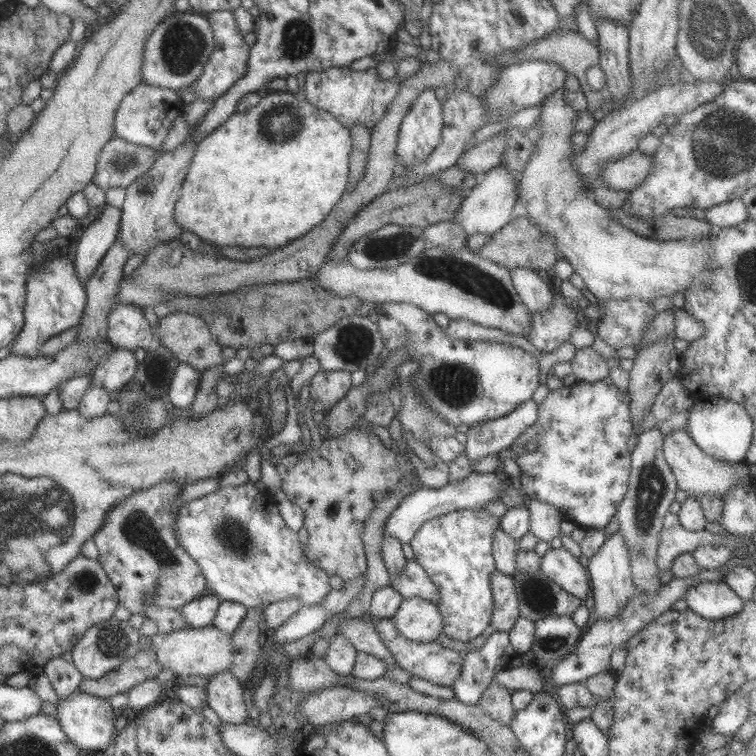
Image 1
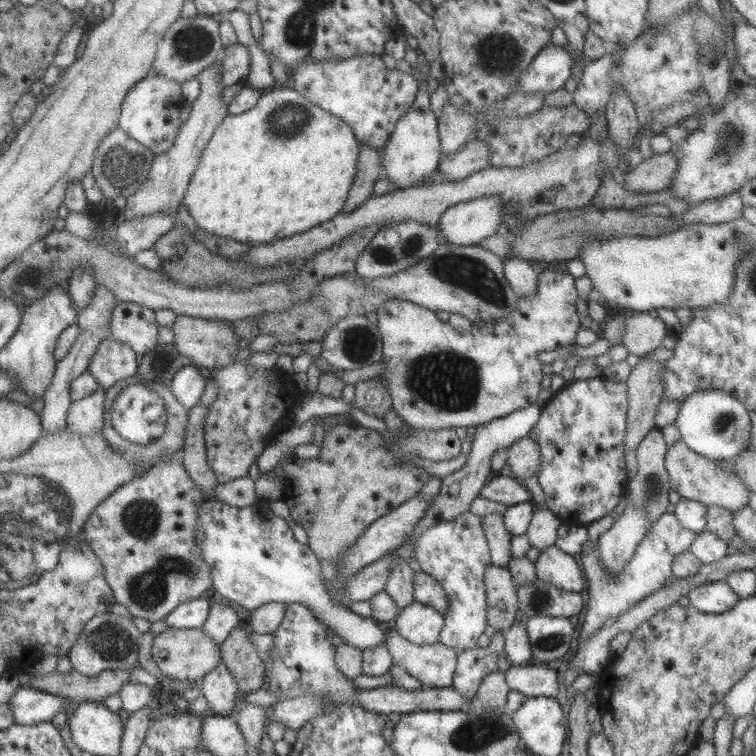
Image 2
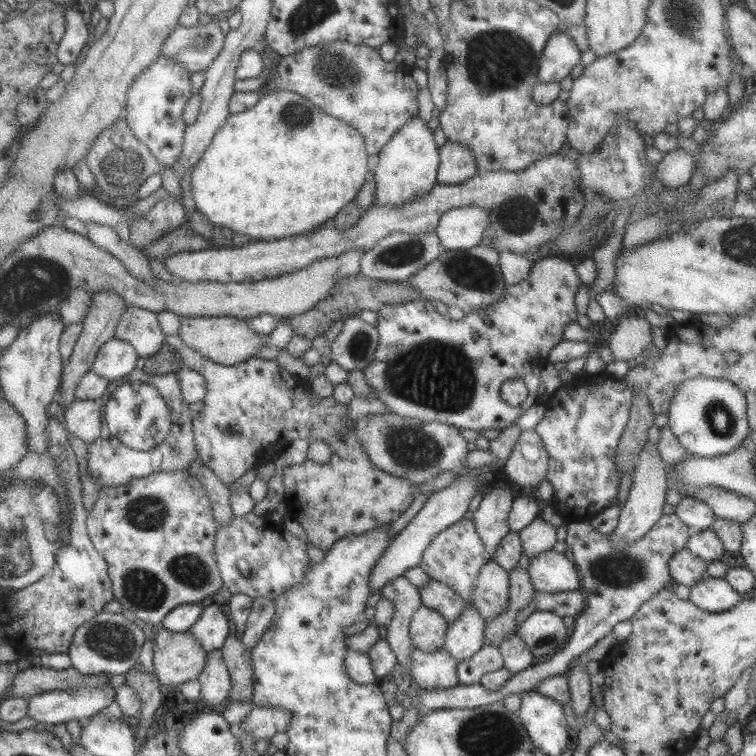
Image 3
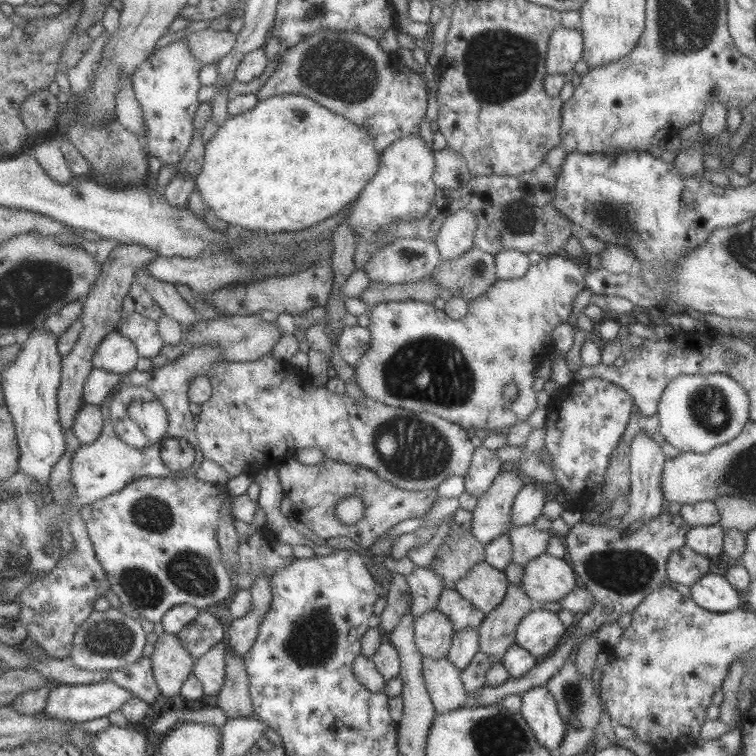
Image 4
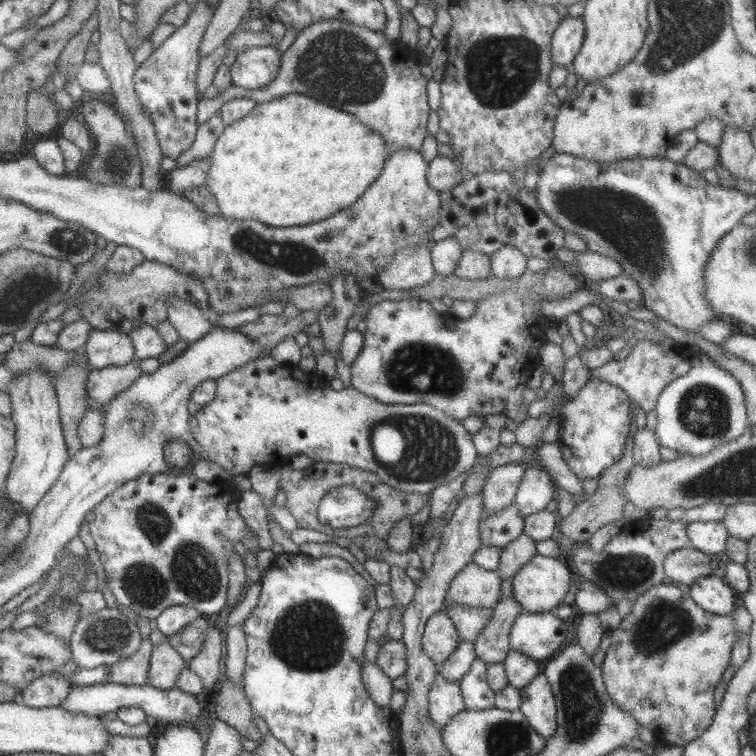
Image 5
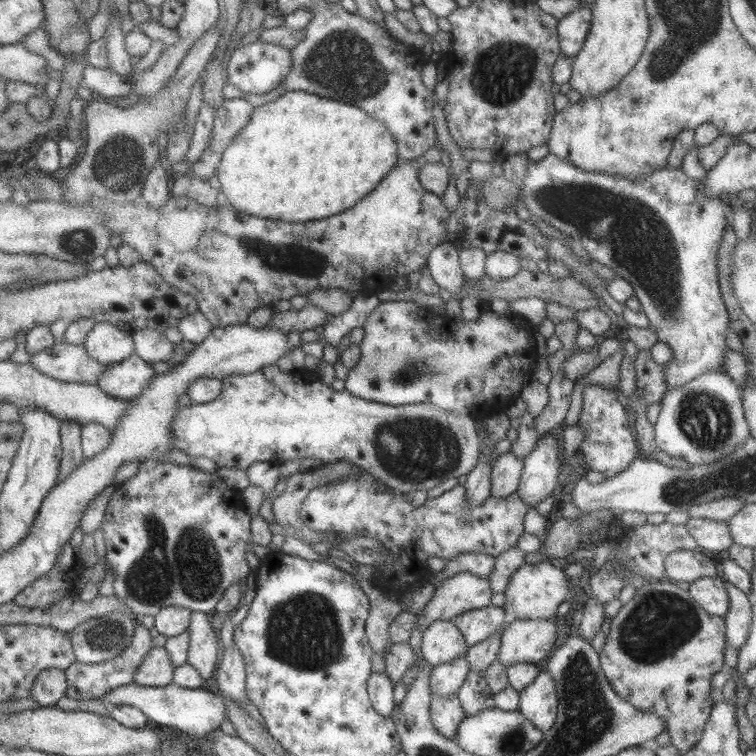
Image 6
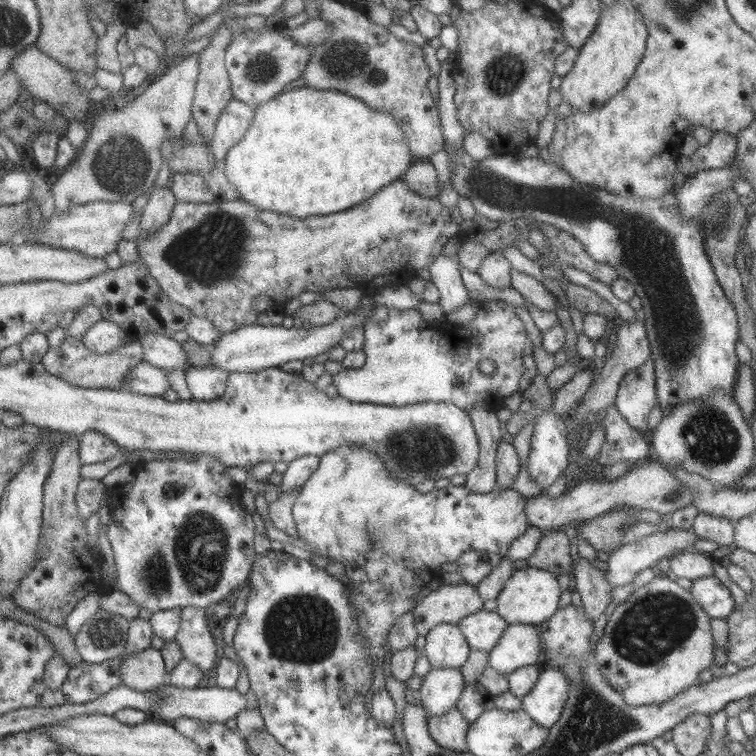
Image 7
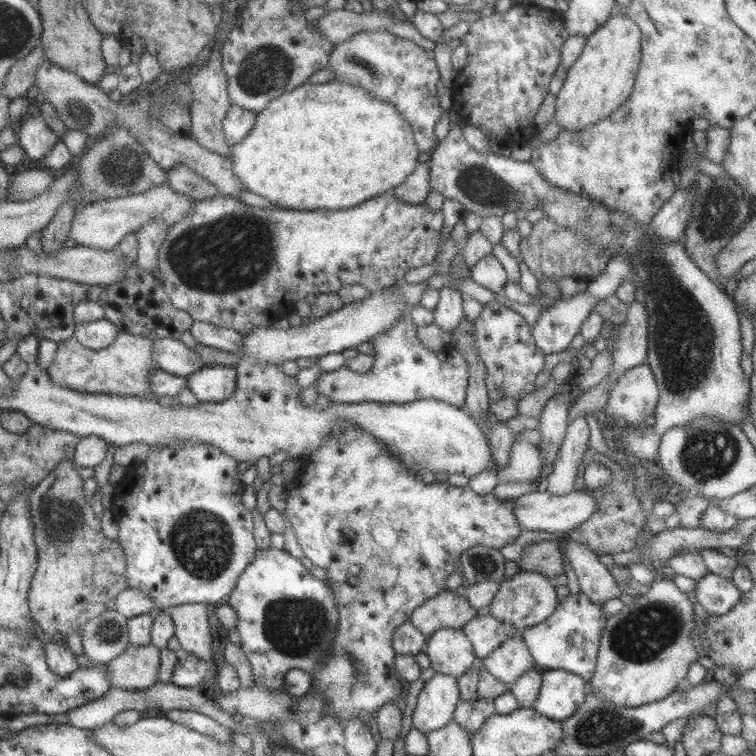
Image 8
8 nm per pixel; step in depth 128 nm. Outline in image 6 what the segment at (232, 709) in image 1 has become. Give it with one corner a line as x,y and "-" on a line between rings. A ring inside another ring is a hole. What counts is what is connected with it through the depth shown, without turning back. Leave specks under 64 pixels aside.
193,611
188,632
190,641
186,662
196,668
207,683
218,668
218,654
220,654
220,644
211,626
210,616

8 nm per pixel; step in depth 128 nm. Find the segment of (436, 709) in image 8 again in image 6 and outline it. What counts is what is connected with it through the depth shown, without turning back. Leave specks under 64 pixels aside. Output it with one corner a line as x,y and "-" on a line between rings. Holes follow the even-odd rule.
464,654
453,661
432,668
432,674
430,674
432,694
442,696
458,694
460,687
471,671
470,663
466,657
467,655

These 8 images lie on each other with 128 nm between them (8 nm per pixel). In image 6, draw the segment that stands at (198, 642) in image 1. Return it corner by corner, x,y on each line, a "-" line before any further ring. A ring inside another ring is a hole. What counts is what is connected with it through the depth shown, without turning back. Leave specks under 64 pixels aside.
156,646
142,660
132,683
149,687
165,687
172,683
175,666
171,663
170,656
166,648

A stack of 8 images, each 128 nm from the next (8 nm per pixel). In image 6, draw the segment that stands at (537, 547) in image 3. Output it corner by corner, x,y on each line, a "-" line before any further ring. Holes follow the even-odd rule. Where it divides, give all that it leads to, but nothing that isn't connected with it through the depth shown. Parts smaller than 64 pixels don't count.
514,546
496,557
495,568
487,578
490,580
493,594
506,591
514,572
517,572
526,563
525,556
526,553
520,547

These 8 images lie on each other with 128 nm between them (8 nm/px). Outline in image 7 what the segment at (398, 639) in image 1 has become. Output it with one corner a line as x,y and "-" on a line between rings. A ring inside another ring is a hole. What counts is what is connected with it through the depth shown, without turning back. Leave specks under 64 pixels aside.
457,708
448,710
443,716
429,718
428,730
438,745
450,751
468,751
466,735
468,720

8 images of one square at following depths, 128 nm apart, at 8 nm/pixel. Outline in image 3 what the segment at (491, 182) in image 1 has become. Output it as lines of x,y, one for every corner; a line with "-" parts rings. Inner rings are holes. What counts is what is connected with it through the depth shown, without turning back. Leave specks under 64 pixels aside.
464,206
448,209
435,232
443,250
466,250
480,245
490,225
488,211
482,207

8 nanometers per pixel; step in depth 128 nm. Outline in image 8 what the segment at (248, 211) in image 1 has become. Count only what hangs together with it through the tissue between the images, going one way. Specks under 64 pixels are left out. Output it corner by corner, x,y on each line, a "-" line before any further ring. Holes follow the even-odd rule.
330,80
326,84
302,84
298,88
278,96
272,100
266,108
257,114
255,126
251,129
250,134
241,142
233,144
229,158
233,165
233,174
240,179
240,182
246,186
246,189
254,194
263,196
284,209
292,210
342,210
342,208
354,208
366,200
381,195
382,193
392,192
396,186
402,184
406,178
417,168
419,149
414,141
412,128
406,123
402,116
396,111
396,107
385,101
374,99
370,94
362,92
360,88
340,83
340,80

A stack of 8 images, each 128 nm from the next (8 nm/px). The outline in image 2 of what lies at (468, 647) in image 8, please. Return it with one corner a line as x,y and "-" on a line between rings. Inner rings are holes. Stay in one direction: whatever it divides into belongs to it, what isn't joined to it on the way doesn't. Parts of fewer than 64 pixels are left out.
418,602
406,606
395,620
395,630
411,644
420,646
439,642
445,624
444,615

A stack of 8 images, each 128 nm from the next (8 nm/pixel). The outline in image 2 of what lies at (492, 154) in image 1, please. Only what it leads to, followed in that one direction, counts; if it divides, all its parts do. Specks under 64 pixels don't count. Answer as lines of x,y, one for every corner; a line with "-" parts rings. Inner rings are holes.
472,138
455,154
442,158
439,171
446,181
459,181
474,172
491,167
491,151
488,143

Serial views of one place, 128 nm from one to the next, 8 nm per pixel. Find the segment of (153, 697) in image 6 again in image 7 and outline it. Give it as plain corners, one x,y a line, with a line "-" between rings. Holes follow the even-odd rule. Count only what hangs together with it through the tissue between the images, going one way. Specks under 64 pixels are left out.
166,683
152,716
170,724
179,719
200,720
200,723
225,724
228,720
235,719
242,710
246,709
246,703
246,696
236,688
227,689
218,685
208,687
204,684
196,688
180,688

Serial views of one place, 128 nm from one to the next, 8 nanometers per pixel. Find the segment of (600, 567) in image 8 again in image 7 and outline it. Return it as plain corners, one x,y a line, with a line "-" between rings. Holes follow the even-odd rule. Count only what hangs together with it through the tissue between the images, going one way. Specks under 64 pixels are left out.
579,556
576,573
572,578
573,588
582,597
582,606
587,620
595,623
612,602
612,588
606,581
605,572
597,562

